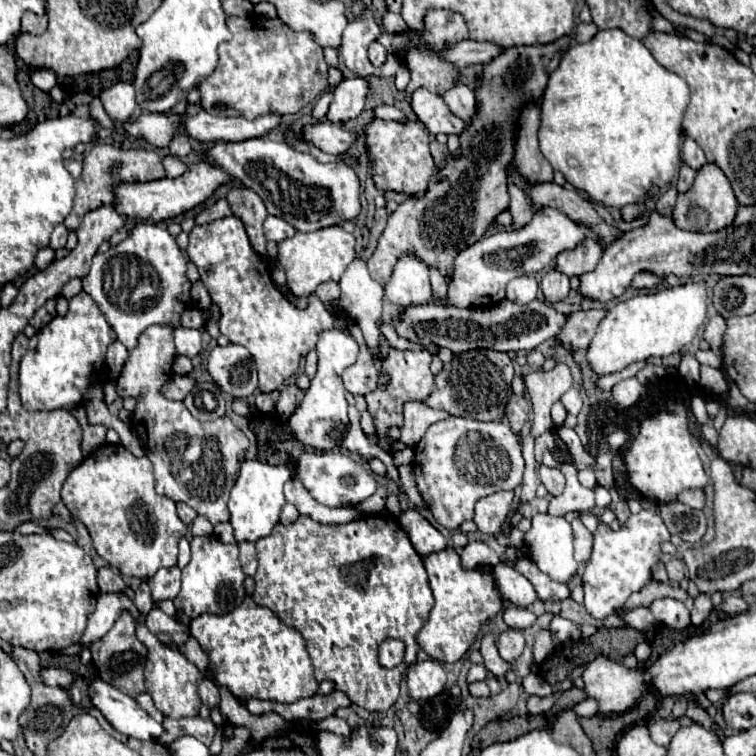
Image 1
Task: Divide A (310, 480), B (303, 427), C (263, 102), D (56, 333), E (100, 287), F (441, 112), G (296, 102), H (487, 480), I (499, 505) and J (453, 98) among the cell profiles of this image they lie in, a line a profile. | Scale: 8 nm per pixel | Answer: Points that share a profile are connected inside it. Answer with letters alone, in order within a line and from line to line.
A
B
C G
D
E
F
H
I
J

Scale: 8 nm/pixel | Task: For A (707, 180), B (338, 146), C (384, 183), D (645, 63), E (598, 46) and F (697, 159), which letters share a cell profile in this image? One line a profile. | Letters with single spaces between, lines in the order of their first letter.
A
B
C
D E
F

